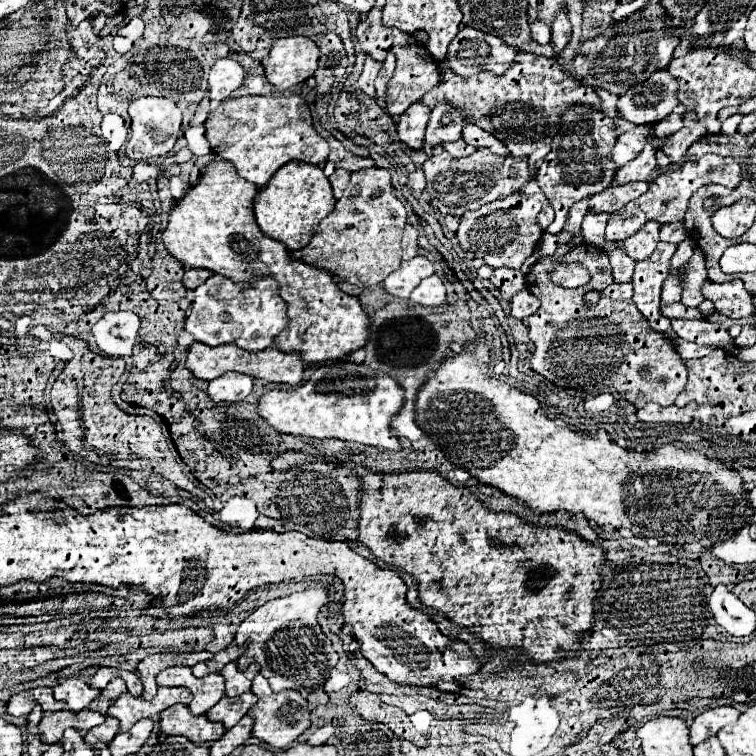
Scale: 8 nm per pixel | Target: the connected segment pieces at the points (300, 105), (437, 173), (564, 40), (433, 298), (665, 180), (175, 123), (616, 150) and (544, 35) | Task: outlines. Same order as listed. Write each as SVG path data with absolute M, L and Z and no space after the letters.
M242 96L222 100L206 118L206 138L212 152L236 166L236 172L256 184L266 186L278 168L290 160L308 164L324 164L330 148L328 142L314 130L312 116L302 96Z
M478 148L466 158L450 158L450 154L444 150L428 158L422 170L426 176L426 192L430 196L428 202L432 208L440 214L452 214L458 218L466 210L478 210L482 204L506 198L512 192L520 192L522 186L532 178L530 166L524 158L496 156L488 148Z
M560 12L552 22L552 46L556 48L556 58L570 42L570 34L572 34L572 24L570 24L566 12Z
M434 274L430 278L424 278L414 292L410 294L412 302L418 302L422 306L440 306L446 300L446 288L442 284L442 280Z
M706 154L702 158L692 158L684 164L684 168L658 176L650 184L646 194L628 202L622 210L612 212L610 218L608 218L608 224L606 224L606 240L626 240L634 232L638 232L648 220L656 220L660 224L680 222L680 220L684 220L684 212L686 212L690 196L700 186L714 182L714 184L722 184L722 186L728 186L728 188L738 188L740 180L742 180L740 164L734 158L726 158L726 156L718 156L718 154Z
M138 98L128 108L130 114L130 140L126 146L126 154L132 160L146 160L154 156L166 156L172 152L174 142L182 134L182 112L170 98Z
M650 124L636 126L632 132L626 132L626 134L618 136L618 142L612 148L612 160L618 166L624 166L626 162L634 160L642 152L646 142L652 144L654 148L662 148L666 144L666 140L668 140L668 136L666 138L658 138L654 126L650 126Z
M536 20L532 24L532 40L536 40L538 44L548 44L550 42L550 26L548 24L540 24L540 20Z

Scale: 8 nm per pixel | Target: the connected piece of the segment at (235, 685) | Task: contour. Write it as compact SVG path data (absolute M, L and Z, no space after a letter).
M234 662L226 664L226 668L220 672L224 676L224 680L226 680L226 696L236 698L236 696L248 692L254 676L258 674L258 670L260 670L258 664L250 664L244 672L240 672Z

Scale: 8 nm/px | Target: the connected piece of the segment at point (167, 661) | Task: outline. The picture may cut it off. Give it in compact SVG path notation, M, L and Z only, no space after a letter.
M158 652L152 654L148 658L144 658L138 664L138 676L144 684L144 700L152 700L156 696L156 676L158 672L162 672L168 666L194 666L198 662L206 662L210 660L212 654L210 652Z

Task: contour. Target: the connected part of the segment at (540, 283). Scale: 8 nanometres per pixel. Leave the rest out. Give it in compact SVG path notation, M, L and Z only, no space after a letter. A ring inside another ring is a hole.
M578 244L562 260L586 266L592 280L582 288L566 290L552 284L548 278L551 269L559 262L552 262L551 258L545 257L532 266L530 274L526 276L526 284L528 290L542 302L538 312L526 320L530 340L536 346L530 358L532 370L560 388L580 388L592 396L614 388L636 408L642 408L648 402L658 402L662 406L674 404L676 396L686 386L688 372L672 340L660 336L660 332L654 332L632 300L618 302L602 296L592 308L584 304L584 294L588 290L604 290L612 282L612 270L606 252L592 244ZM612 352L620 352L624 360L616 364L616 356L612 356ZM640 368L646 368L648 374L640 376ZM660 378L666 378L666 382L658 382Z

